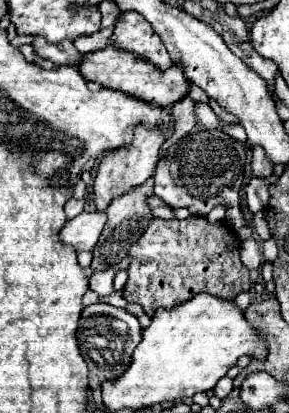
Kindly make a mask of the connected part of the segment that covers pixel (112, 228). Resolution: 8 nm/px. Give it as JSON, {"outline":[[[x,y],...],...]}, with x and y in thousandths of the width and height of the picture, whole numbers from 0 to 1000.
{"outline":[[[512,433],[498,448],[484,448],[484,458],[457,458],[457,467],[436,467],[429,477],[408,477],[401,487],[388,487],[388,496],[374,496],[367,506],[367,521],[374,521],[374,535],[367,535],[367,550],[318,608],[318,656],[367,656],[374,646],[394,646],[401,637],[415,637],[436,613],[450,608],[450,598],[478,584],[484,564],[512,550],[512,535],[526,530],[526,516],[512,506],[512,496],[498,496],[498,487],[533,472],[526,462],[533,453],[533,433]]]}

